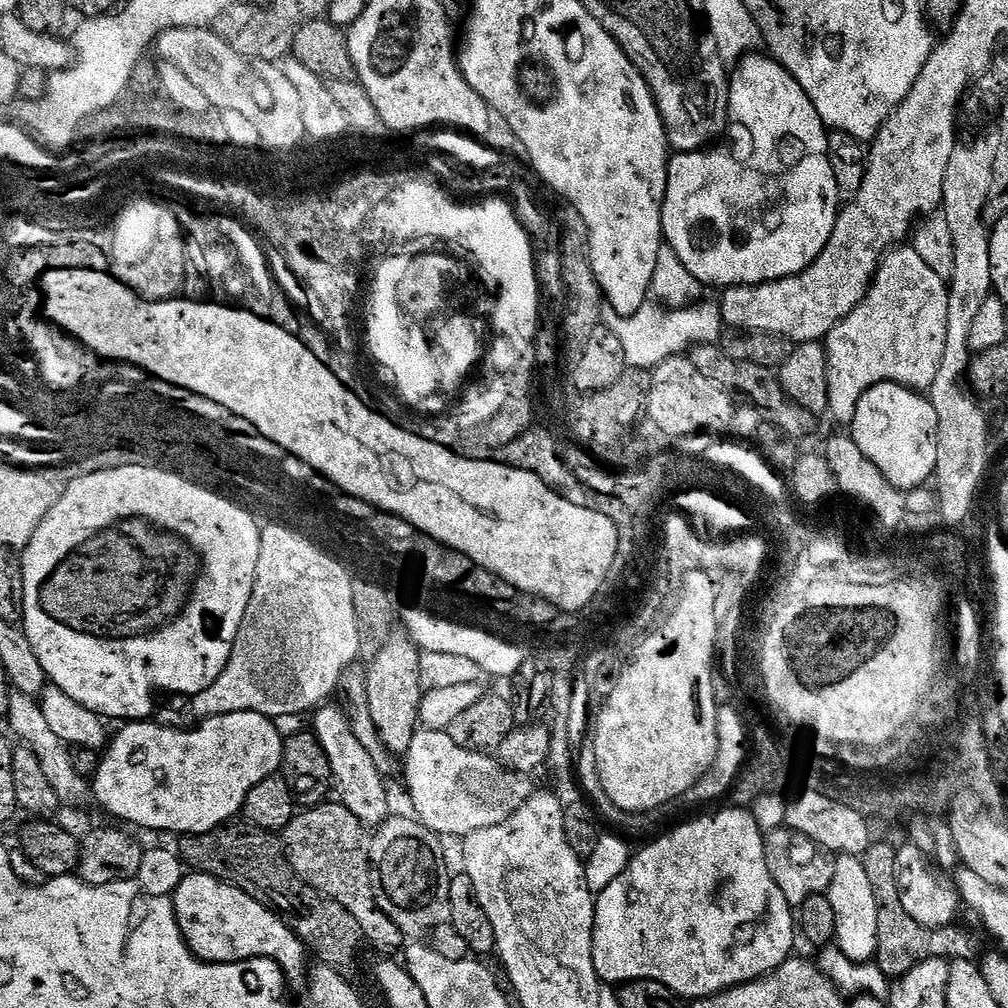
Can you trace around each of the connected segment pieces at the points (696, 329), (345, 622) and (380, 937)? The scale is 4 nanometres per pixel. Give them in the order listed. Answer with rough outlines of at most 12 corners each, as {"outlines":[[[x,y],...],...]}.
{"outlines":[[[715,303],[643,304],[614,327],[629,368],[653,370],[726,328]],[[294,527],[197,721],[320,708],[357,663],[354,576]],[[339,802],[282,830],[290,866],[380,954],[405,947],[372,888],[366,825]]]}

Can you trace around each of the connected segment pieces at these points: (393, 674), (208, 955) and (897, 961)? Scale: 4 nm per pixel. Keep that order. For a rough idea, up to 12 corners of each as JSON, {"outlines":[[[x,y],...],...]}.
{"outlines":[[[401,634],[367,665],[378,738],[403,757],[418,731],[420,654]],[[204,872],[172,896],[197,960],[272,960],[303,985],[309,949],[263,900]],[[897,845],[863,854],[878,906],[874,963],[899,978],[927,960],[970,960],[959,923],[927,928],[896,885]]]}

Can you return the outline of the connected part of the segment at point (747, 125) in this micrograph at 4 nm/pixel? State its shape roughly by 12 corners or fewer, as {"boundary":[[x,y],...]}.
{"boundary":[[771,55],[728,127],[668,161],[664,240],[700,285],[822,254],[842,207],[824,127]]}

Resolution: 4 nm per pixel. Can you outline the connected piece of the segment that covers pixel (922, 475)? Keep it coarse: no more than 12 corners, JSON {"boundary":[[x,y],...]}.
{"boundary":[[900,384],[862,394],[850,435],[903,493],[938,462],[931,399]]}

